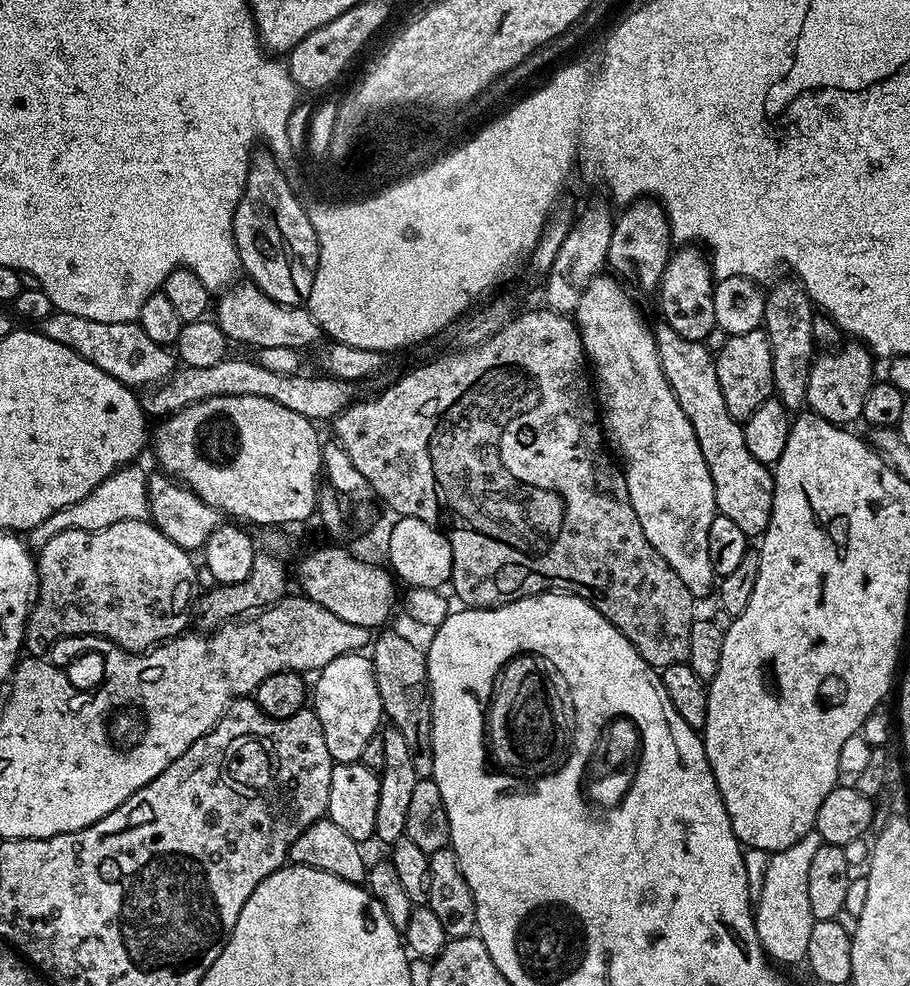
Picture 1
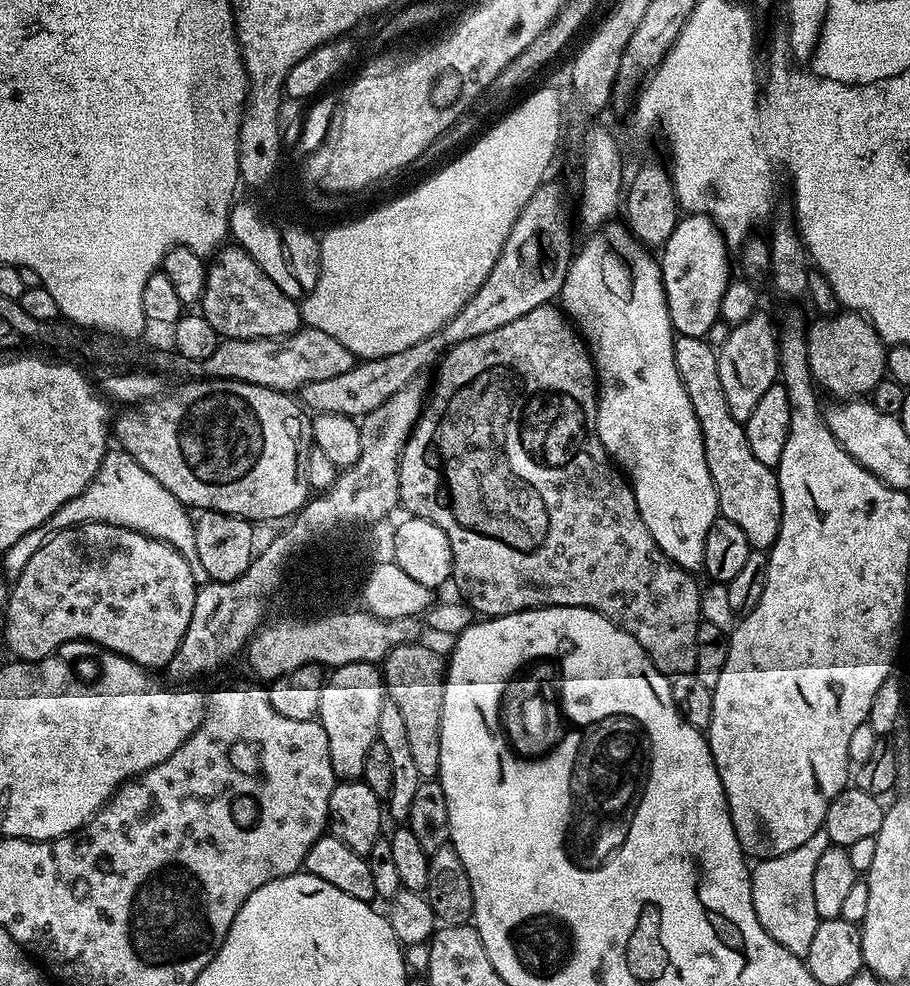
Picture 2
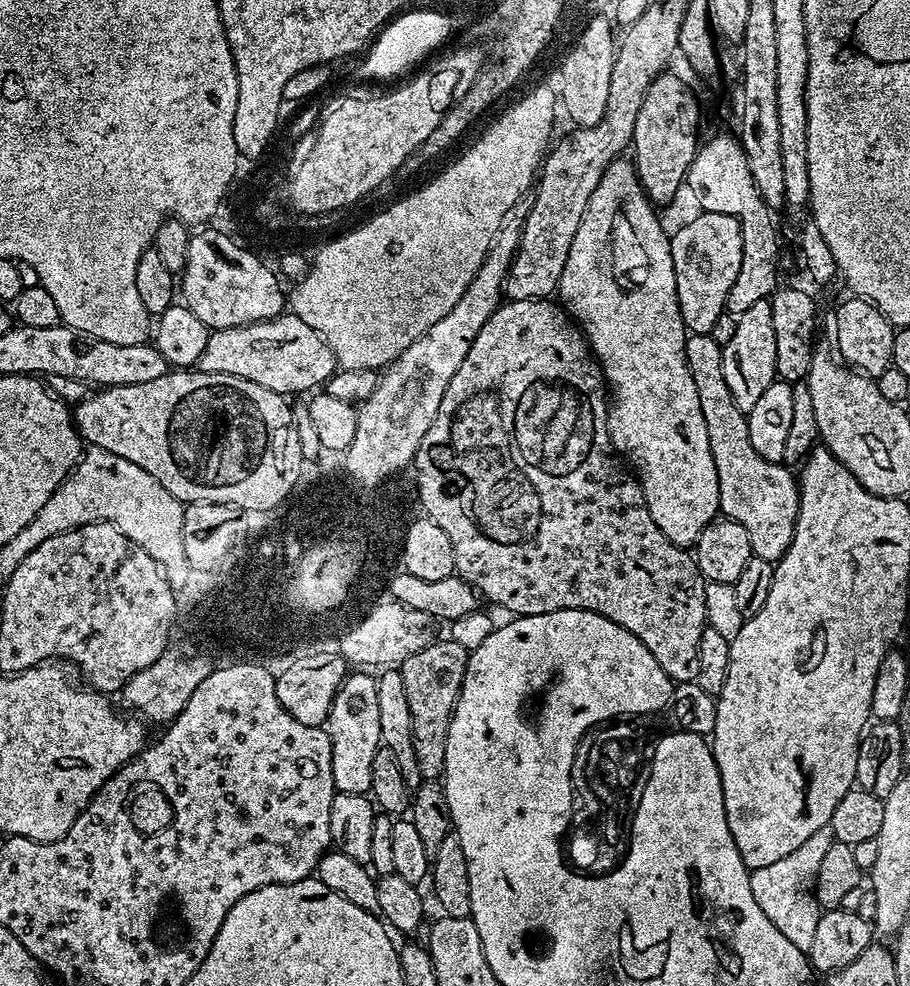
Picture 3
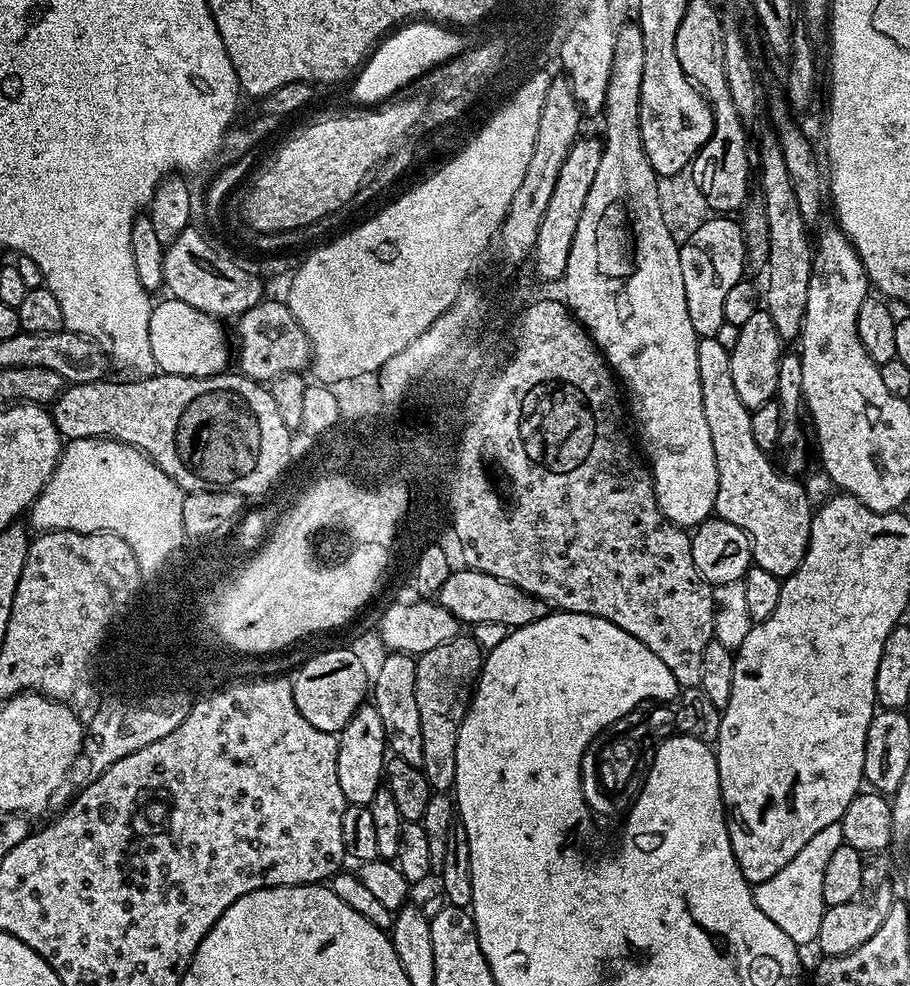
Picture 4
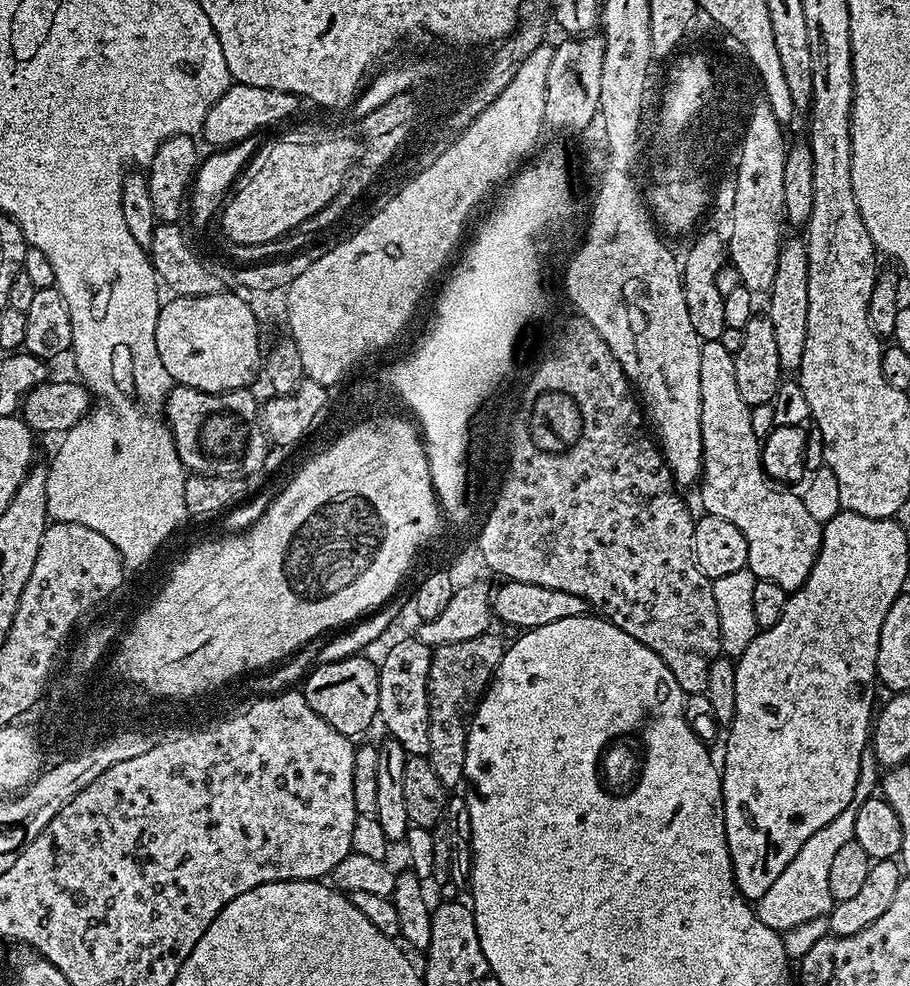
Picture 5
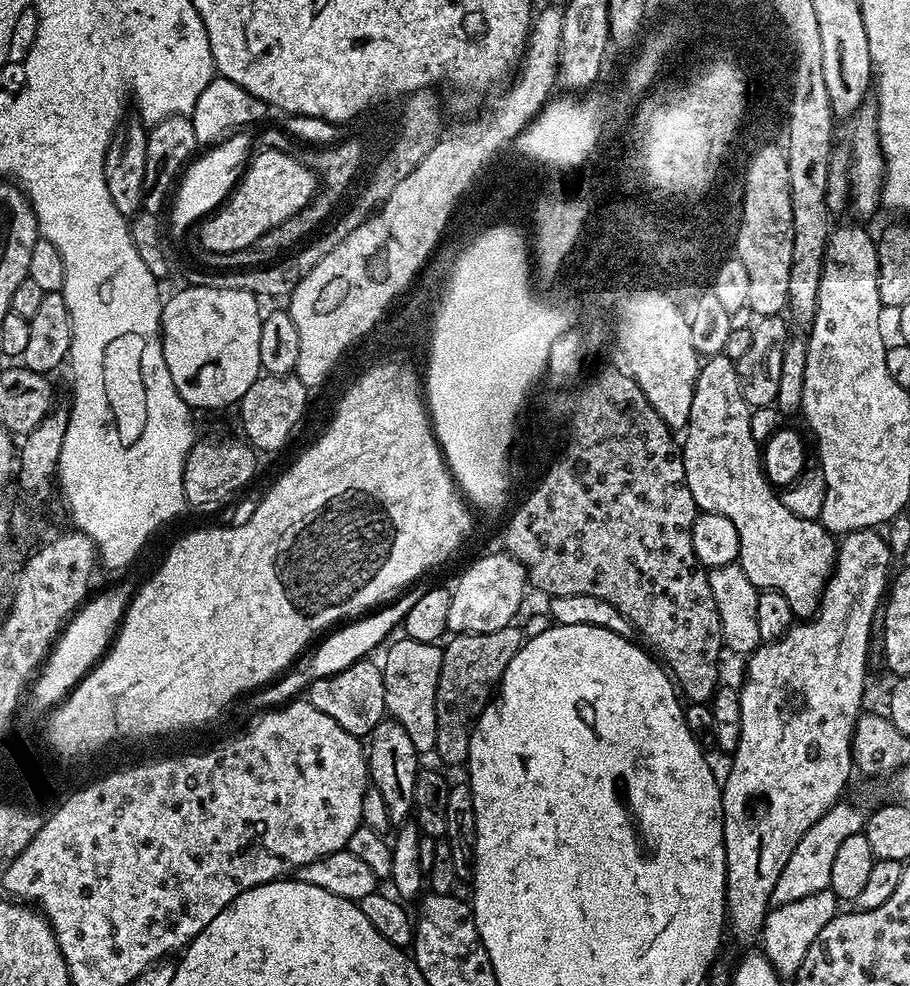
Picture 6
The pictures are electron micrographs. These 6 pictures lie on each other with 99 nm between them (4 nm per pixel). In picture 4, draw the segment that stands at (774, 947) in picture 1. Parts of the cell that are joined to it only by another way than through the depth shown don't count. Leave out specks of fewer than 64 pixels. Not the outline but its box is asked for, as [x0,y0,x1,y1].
[752,824,844,946]

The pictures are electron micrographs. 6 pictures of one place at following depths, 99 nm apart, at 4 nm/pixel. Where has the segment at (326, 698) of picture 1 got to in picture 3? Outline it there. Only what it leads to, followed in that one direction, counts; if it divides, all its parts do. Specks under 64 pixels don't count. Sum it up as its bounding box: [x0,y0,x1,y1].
[326,670,382,796]

